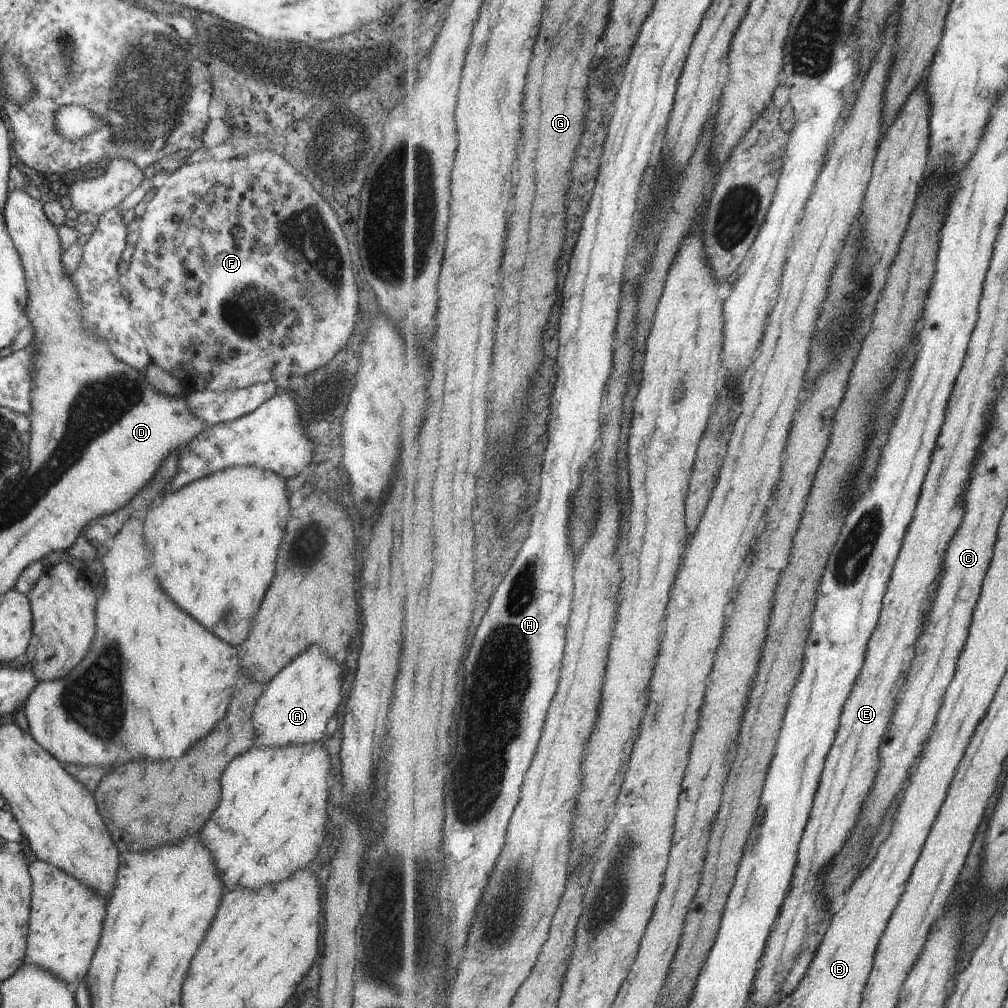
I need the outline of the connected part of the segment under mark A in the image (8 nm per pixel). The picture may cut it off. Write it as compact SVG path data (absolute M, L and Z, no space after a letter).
M311 644L301 652L299 656L294 656L284 665L277 674L274 674L267 682L267 688L263 694L257 698L253 714L251 714L251 724L253 724L253 736L255 736L255 747L286 747L289 745L315 743L315 740L323 738L325 724L329 722L335 714L339 702L341 702L341 672L343 666L331 660L317 644Z

